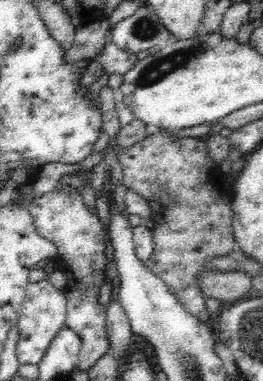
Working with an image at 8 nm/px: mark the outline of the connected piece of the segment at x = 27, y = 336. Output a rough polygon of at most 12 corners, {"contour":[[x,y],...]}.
{"contour":[[26,287],[16,356],[38,364],[67,320],[66,293]]}

